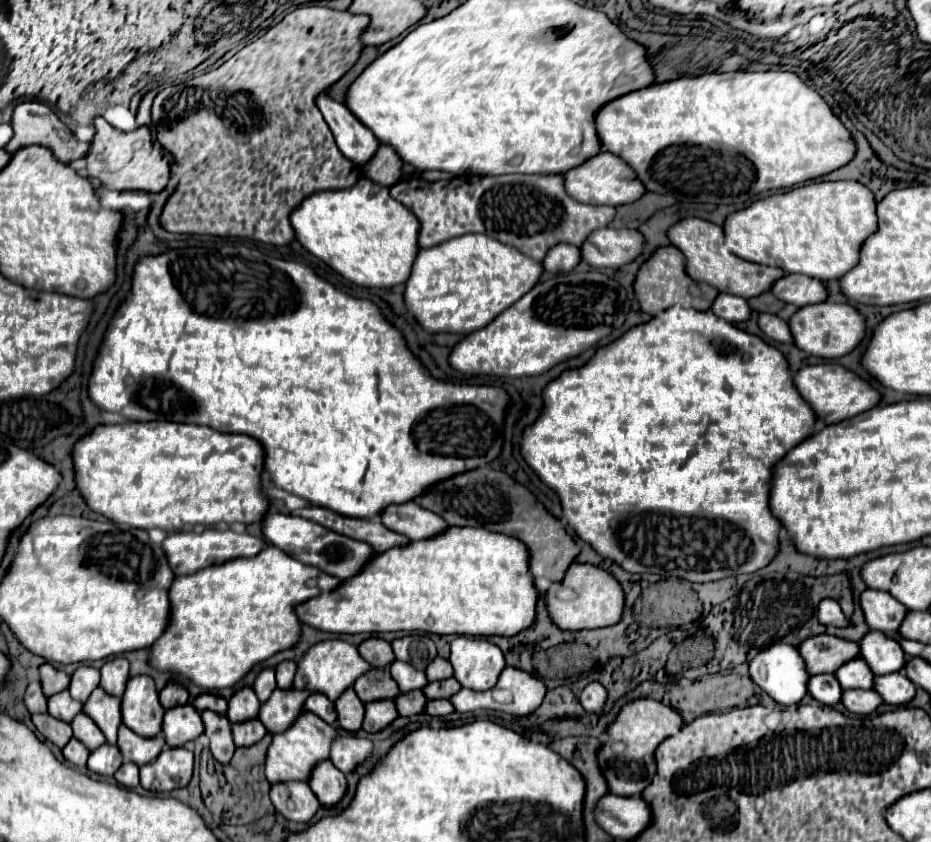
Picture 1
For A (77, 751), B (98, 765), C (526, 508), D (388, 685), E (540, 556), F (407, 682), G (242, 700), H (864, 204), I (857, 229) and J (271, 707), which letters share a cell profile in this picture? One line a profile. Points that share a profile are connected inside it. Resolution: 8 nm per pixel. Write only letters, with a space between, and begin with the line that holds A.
A
B
C E
D
F
G
H I
J

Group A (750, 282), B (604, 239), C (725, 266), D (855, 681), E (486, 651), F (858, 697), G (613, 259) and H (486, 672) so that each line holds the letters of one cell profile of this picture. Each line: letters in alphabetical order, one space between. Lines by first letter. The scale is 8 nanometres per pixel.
A C
B G
D
E H
F

